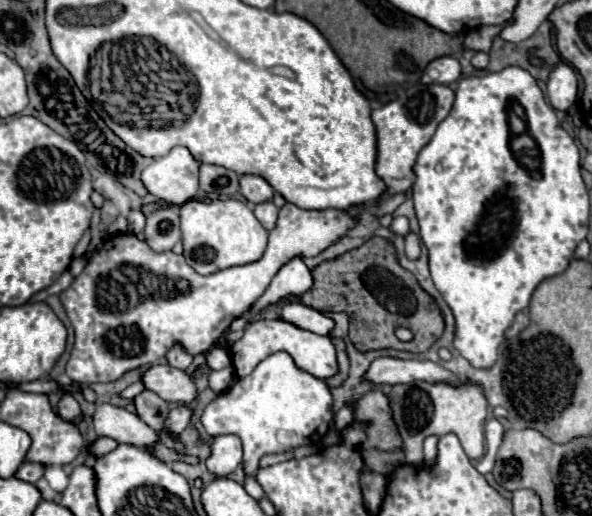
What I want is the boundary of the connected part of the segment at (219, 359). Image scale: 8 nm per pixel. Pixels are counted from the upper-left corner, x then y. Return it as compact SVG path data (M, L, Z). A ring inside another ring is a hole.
M224 348L210 350L206 354L206 364L210 366L210 370L222 370L222 368L230 366L230 352L224 350Z

